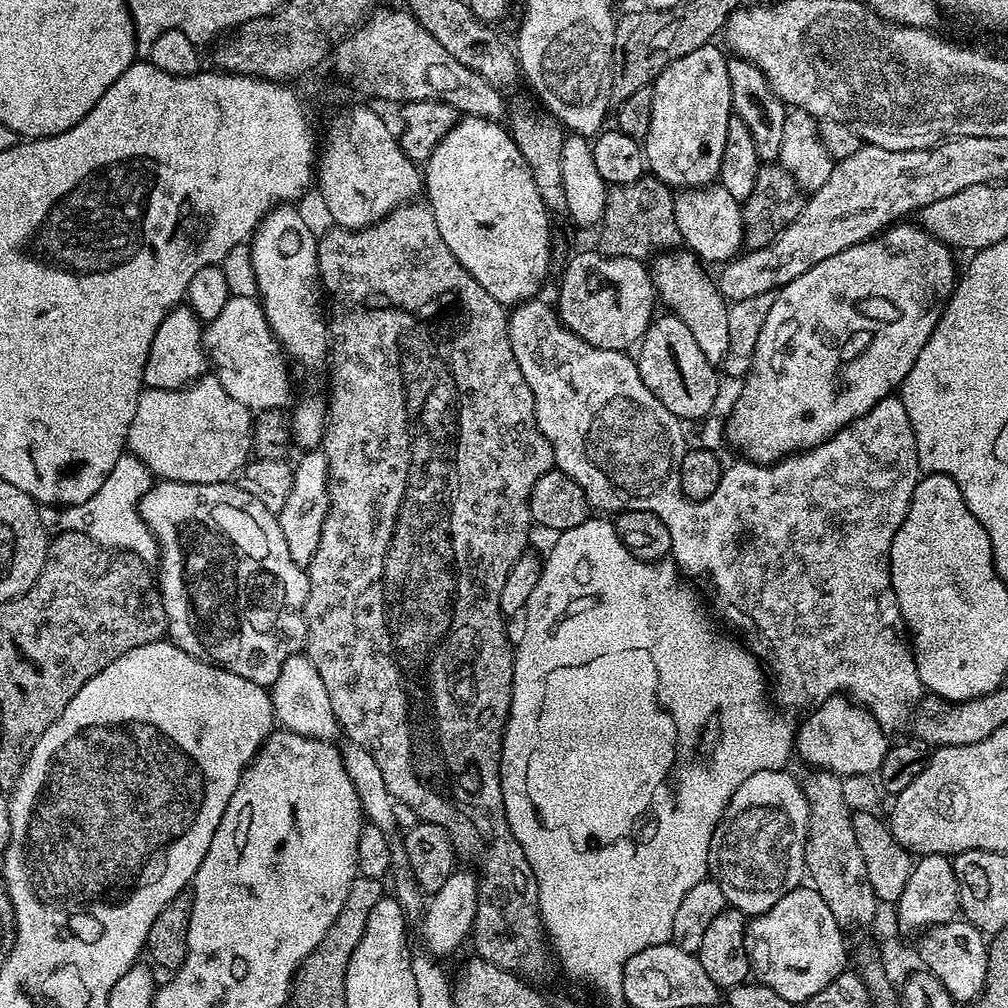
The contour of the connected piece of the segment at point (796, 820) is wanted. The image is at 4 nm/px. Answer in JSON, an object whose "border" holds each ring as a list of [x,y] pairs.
{"border":[[[758,770],[758,774],[750,774],[750,778],[746,778],[738,790],[734,790],[734,798],[730,798],[724,817],[714,830],[714,838],[710,838],[708,875],[718,882],[718,886],[722,886],[725,901],[748,918],[770,910],[778,898],[801,887],[806,876],[804,859],[808,837],[808,803],[801,781],[795,780],[790,773],[788,770]]]}

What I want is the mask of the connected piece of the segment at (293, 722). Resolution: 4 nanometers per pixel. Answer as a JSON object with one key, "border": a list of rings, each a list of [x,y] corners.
{"border":[[[297,654],[286,660],[282,670],[278,672],[278,678],[270,686],[270,695],[272,697],[272,714],[281,729],[329,742],[335,741],[336,735],[338,737],[341,735],[340,724],[334,718],[334,710],[330,710],[330,698],[326,694],[326,685],[322,683],[322,677],[318,674],[318,670],[314,670],[314,662],[306,654]]]}

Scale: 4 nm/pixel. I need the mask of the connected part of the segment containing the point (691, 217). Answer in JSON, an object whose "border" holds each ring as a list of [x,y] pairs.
{"border":[[[719,183],[677,191],[672,201],[674,222],[680,232],[683,247],[693,252],[701,261],[720,266],[733,259],[745,247],[744,210],[741,201],[730,198],[730,194]]]}

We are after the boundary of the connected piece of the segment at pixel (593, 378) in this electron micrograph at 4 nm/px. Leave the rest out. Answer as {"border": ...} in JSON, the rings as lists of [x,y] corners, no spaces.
{"border":[[[540,299],[526,300],[511,309],[508,316],[510,346],[514,350],[514,358],[518,358],[522,378],[526,378],[526,386],[530,386],[534,394],[536,421],[554,450],[555,467],[570,478],[574,478],[578,486],[582,486],[588,499],[589,509],[596,511],[597,508],[600,511],[597,513],[600,514],[649,512],[664,523],[666,530],[670,530],[672,543],[670,556],[676,567],[689,577],[708,576],[713,590],[716,591],[717,610],[738,631],[744,632],[742,640],[748,651],[753,652],[757,660],[766,665],[771,679],[772,676],[776,679],[777,701],[775,700],[775,703],[781,709],[804,708],[803,710],[808,710],[821,704],[826,698],[843,694],[868,709],[885,732],[895,734],[903,728],[907,729],[913,711],[922,699],[922,685],[918,678],[916,659],[912,657],[912,645],[900,613],[898,598],[892,589],[890,546],[894,542],[894,534],[898,534],[898,526],[902,526],[906,518],[914,494],[914,486],[920,480],[922,473],[918,462],[918,446],[914,442],[914,430],[910,426],[910,414],[906,414],[906,406],[902,406],[899,395],[887,396],[885,400],[878,402],[878,406],[871,408],[865,416],[860,416],[854,422],[850,422],[826,442],[808,448],[805,452],[785,456],[783,460],[777,460],[775,464],[753,464],[751,460],[737,459],[737,464],[732,464],[729,468],[727,465],[723,469],[714,494],[701,500],[691,500],[680,493],[680,463],[686,451],[685,425],[678,417],[672,416],[670,410],[666,410],[666,406],[658,402],[658,398],[654,398],[646,382],[642,382],[642,374],[638,370],[635,359],[628,352],[602,350],[598,346],[590,346],[590,342],[575,336],[561,322],[555,307],[549,301],[547,304],[546,301]]]}

